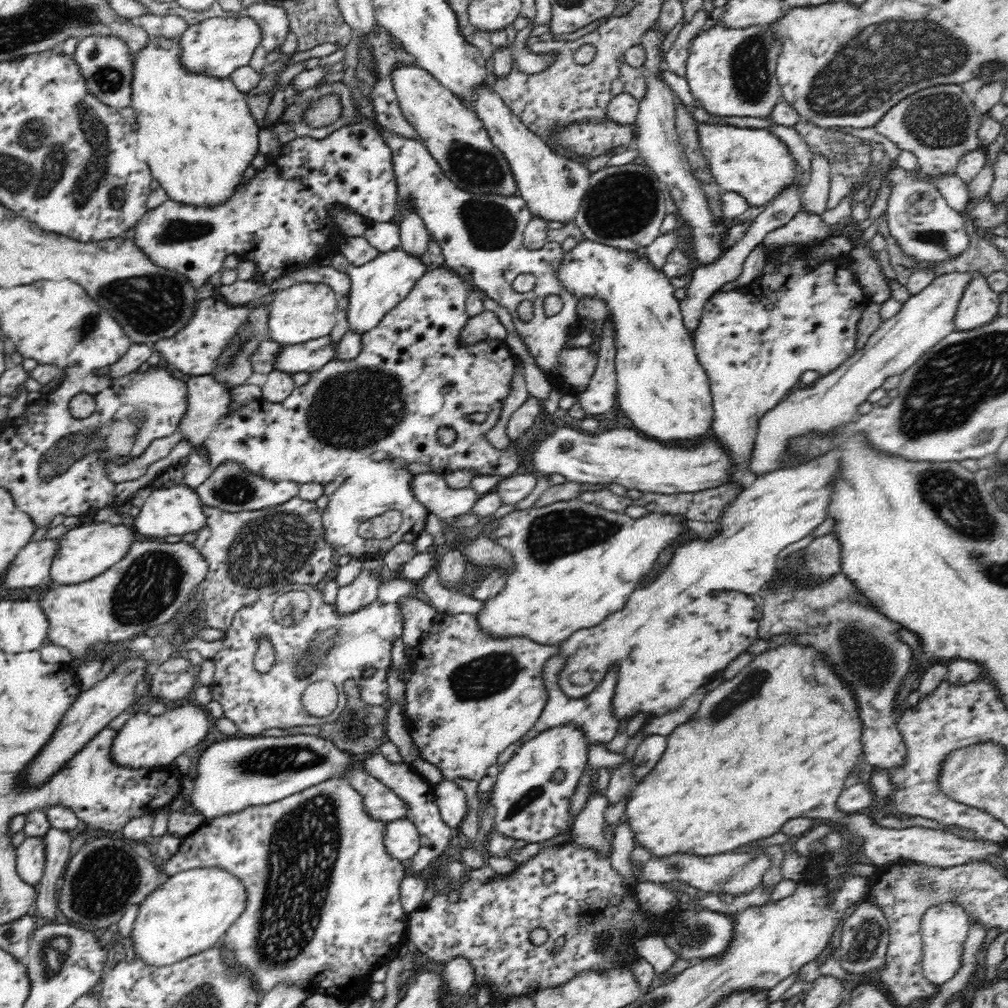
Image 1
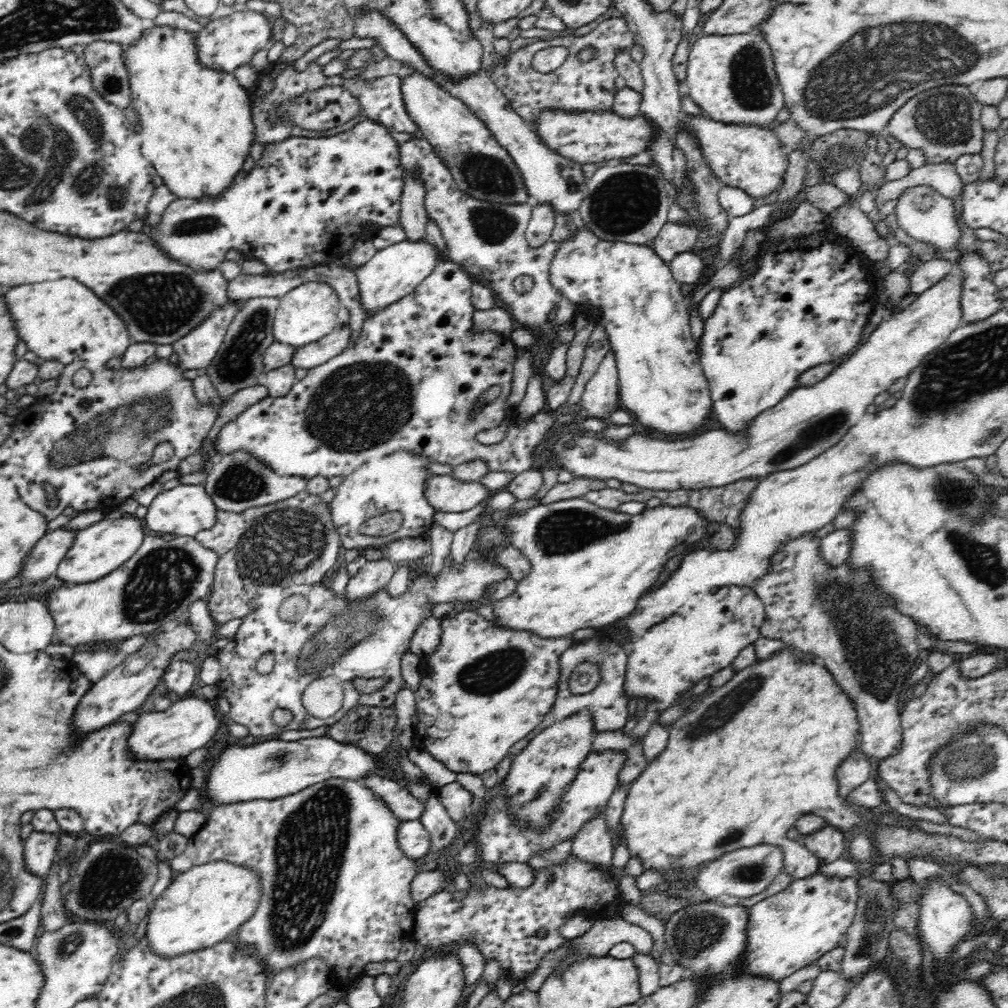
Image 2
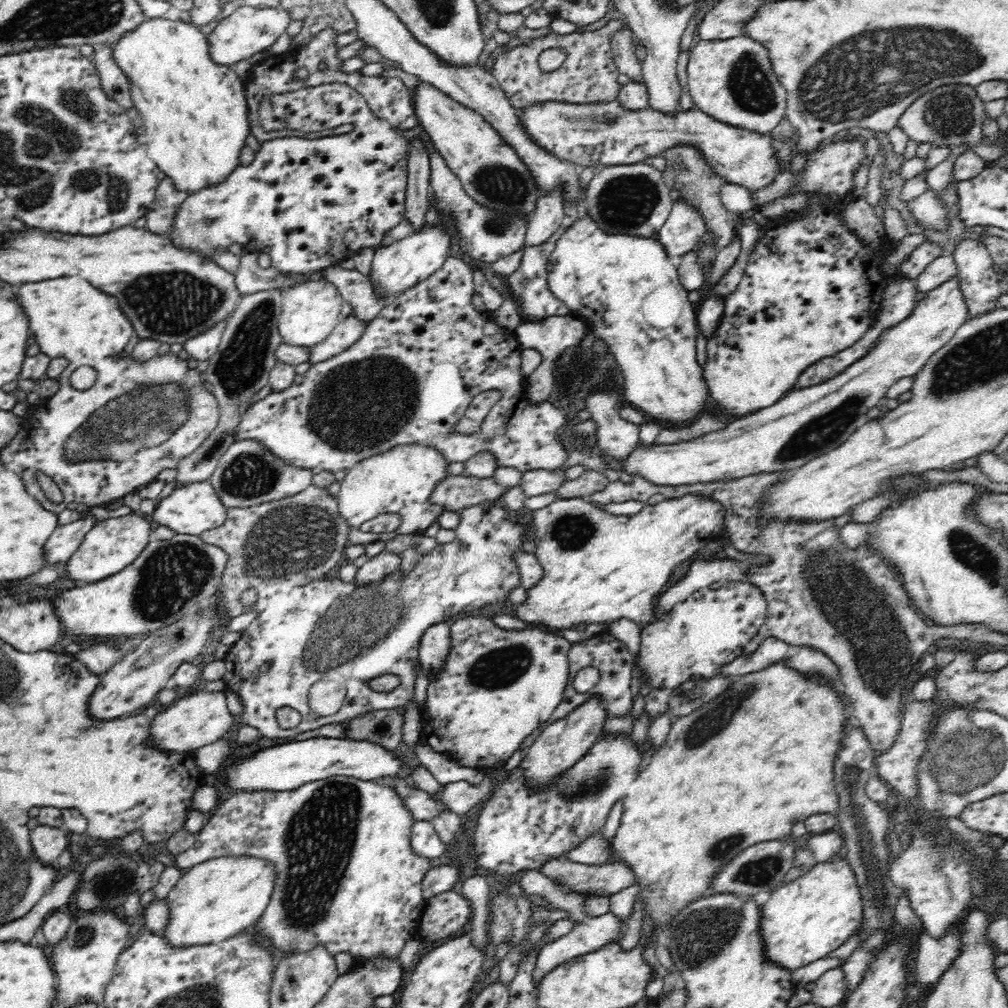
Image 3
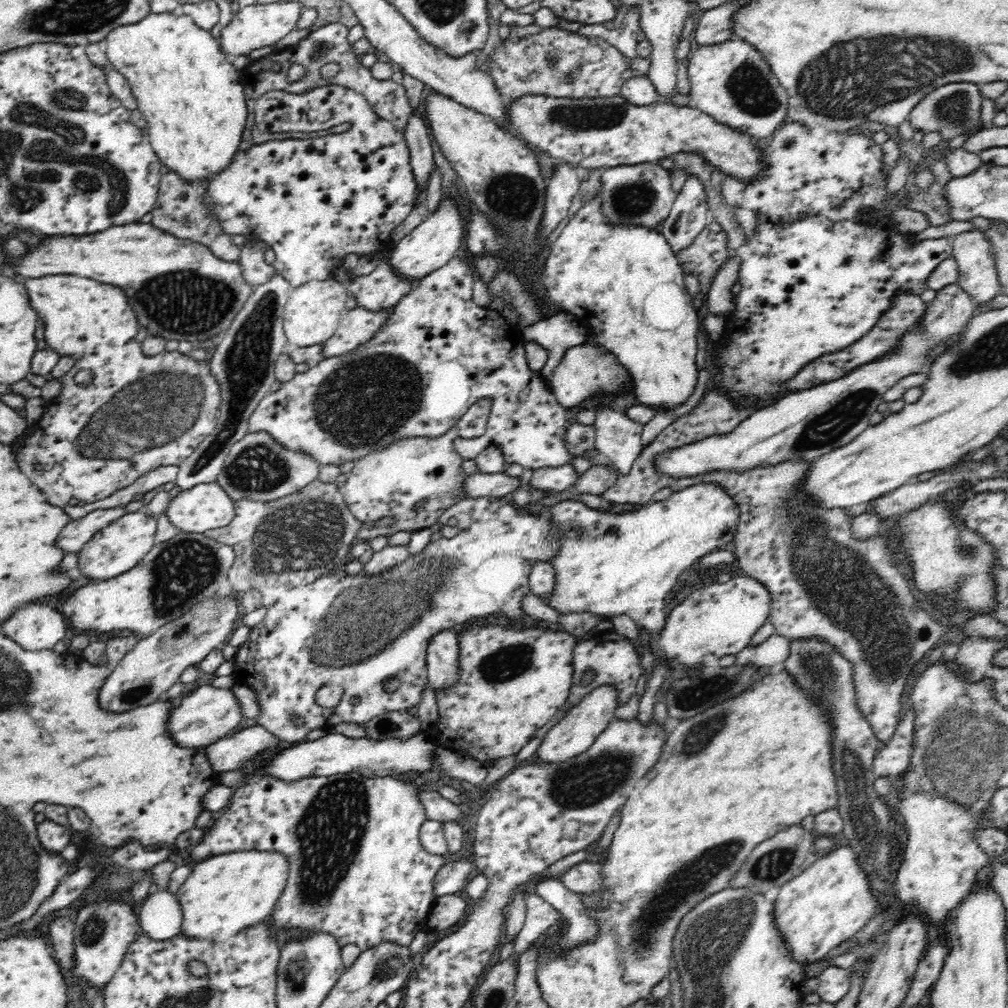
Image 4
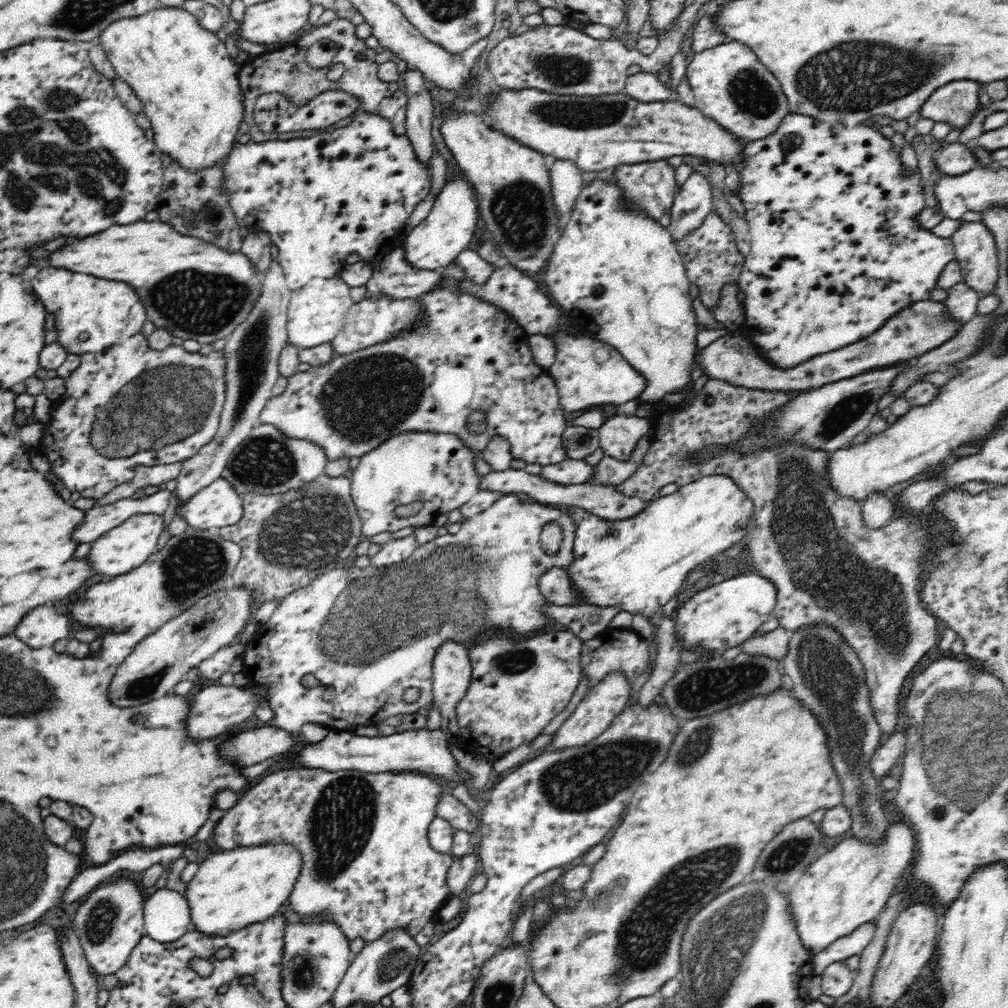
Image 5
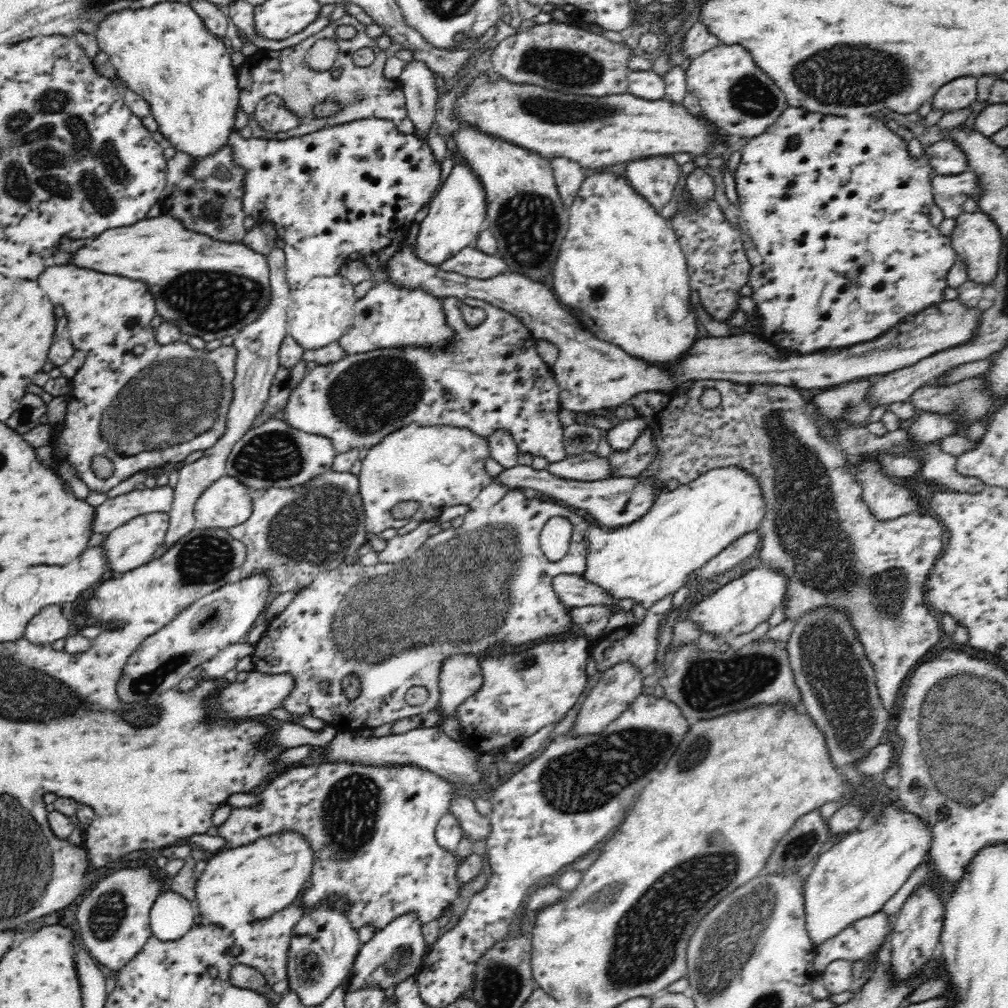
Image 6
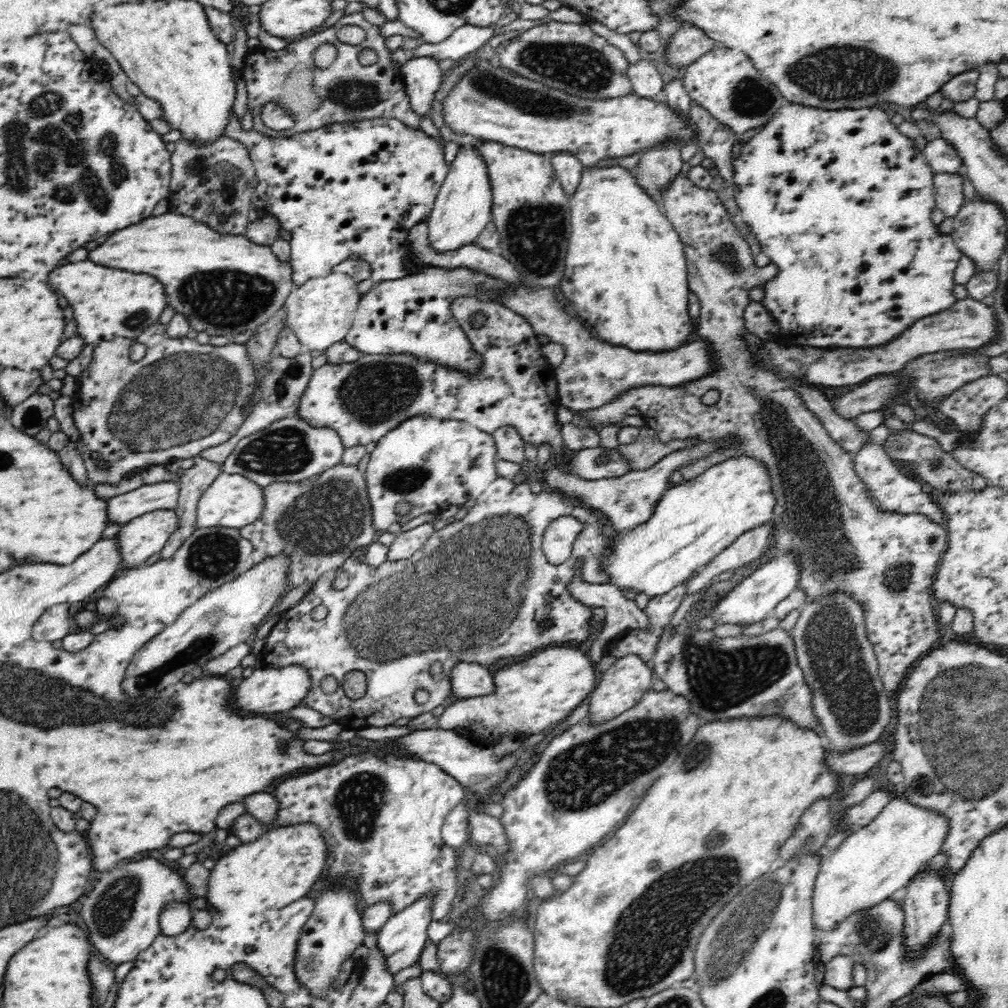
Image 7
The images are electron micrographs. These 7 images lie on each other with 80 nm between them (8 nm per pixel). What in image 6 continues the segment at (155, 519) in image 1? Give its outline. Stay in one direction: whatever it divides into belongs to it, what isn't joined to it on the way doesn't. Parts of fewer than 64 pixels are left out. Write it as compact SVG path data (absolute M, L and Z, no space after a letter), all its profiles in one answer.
M228 475L213 482L194 504L194 520L202 529L226 529L246 522L252 514L250 489Z

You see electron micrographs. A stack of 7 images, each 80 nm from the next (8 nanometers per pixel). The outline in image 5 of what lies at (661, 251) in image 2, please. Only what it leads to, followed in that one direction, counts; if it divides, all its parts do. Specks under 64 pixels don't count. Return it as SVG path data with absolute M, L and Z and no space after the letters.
M693 172L675 196L670 222L664 229L670 231L671 238L678 244L712 212L712 187L706 178Z

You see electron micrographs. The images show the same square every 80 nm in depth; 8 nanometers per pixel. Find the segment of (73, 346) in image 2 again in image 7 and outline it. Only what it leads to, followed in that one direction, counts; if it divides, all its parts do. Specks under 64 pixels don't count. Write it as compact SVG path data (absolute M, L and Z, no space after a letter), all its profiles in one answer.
M93 262L64 263L50 272L46 280L54 286L54 292L62 294L73 310L69 334L76 334L84 344L96 344L112 338L134 338L148 326L157 322L160 312L168 302L164 298L162 284L148 274L132 274L124 270L106 268Z

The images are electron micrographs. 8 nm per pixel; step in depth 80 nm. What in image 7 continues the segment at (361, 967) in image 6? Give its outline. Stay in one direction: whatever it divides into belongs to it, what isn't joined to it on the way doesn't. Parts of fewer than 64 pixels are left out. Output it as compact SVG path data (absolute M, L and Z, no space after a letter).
M420 897L404 910L394 913L376 933L376 949L386 957L386 971L394 977L400 970L414 966L426 946L426 928L430 924L430 899Z

